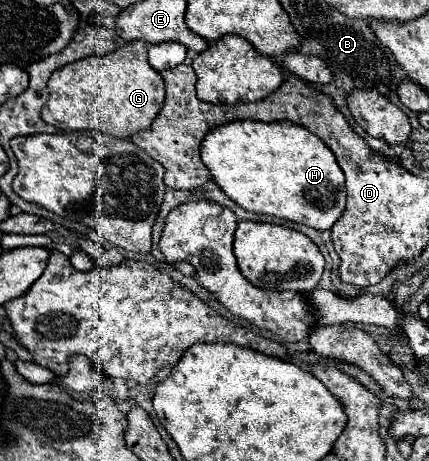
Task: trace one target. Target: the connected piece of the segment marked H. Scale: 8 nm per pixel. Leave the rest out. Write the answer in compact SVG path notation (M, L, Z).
M234 121L212 129L202 141L202 161L210 169L220 189L240 207L252 213L266 213L294 223L304 223L316 231L332 229L346 205L344 173L326 143L306 127L292 121Z

